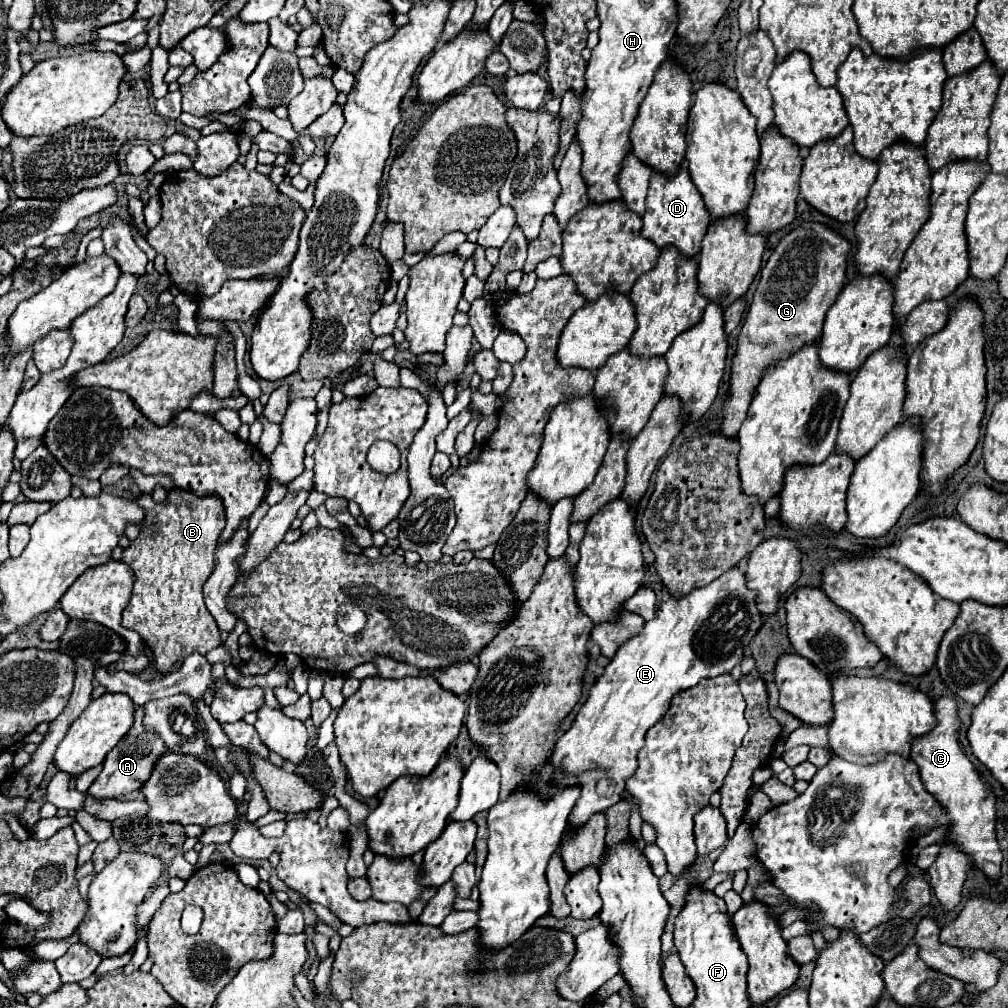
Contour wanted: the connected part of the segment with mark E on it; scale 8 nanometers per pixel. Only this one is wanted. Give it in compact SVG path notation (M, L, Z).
M732 566L708 586L696 588L684 596L670 596L658 606L656 616L644 622L644 628L618 648L616 656L604 668L604 674L592 686L590 696L576 714L572 728L556 742L550 756L550 762L556 768L556 786L582 786L582 796L578 798L568 818L572 826L582 826L594 812L604 812L620 800L624 782L636 770L636 754L644 744L646 730L666 714L676 692L696 686L702 678L714 678L718 674L730 672L742 660L744 648L752 642L762 626L762 614L756 606L756 596L758 592L746 586L746 576L740 572L740 568Z

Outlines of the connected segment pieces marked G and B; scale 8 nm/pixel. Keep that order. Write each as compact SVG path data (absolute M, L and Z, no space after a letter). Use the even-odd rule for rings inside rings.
M812 222L810 226L790 230L774 248L770 260L760 272L760 284L738 336L730 396L724 404L724 422L720 428L724 436L736 438L766 366L778 358L788 358L804 344L820 338L826 312L832 308L846 282L850 246L850 240L840 236L836 230L826 224ZM788 338L796 338L798 342L788 342Z
M178 488L168 490L166 500L160 504L156 504L152 494L138 494L134 502L140 504L140 508L144 508L146 516L140 522L138 538L122 552L122 560L136 574L136 584L132 590L130 604L124 608L122 624L130 630L136 630L142 636L142 640L154 654L154 666L160 672L168 672L174 662L182 662L192 652L206 654L212 648L220 646L220 632L216 620L212 620L212 614L204 604L202 586L206 584L208 576L212 574L212 568L216 566L214 550L218 544L218 536L224 530L224 506L216 494L196 496L192 492L182 492Z

